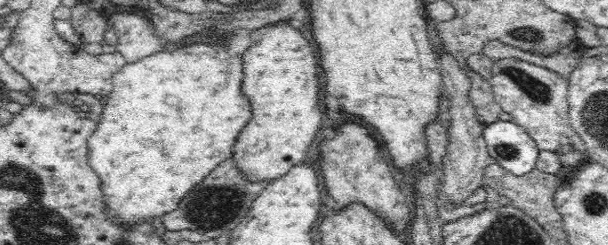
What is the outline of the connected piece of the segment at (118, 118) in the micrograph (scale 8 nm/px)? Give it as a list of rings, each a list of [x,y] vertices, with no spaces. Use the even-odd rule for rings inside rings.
[[[188,42],[188,44],[178,44],[174,50],[164,48],[161,51],[152,51],[134,62],[127,62],[118,72],[112,74],[112,91],[108,95],[106,104],[103,104],[104,109],[97,122],[96,130],[88,140],[89,163],[102,179],[102,193],[106,197],[104,201],[108,203],[108,214],[112,215],[112,218],[120,220],[120,223],[133,223],[140,219],[148,219],[152,222],[178,205],[177,202],[205,177],[202,174],[208,174],[218,162],[222,162],[222,158],[226,158],[226,154],[232,154],[234,140],[238,138],[238,134],[253,115],[250,100],[242,90],[242,78],[244,78],[242,70],[242,57],[230,54],[227,46],[222,46],[218,42]]]

